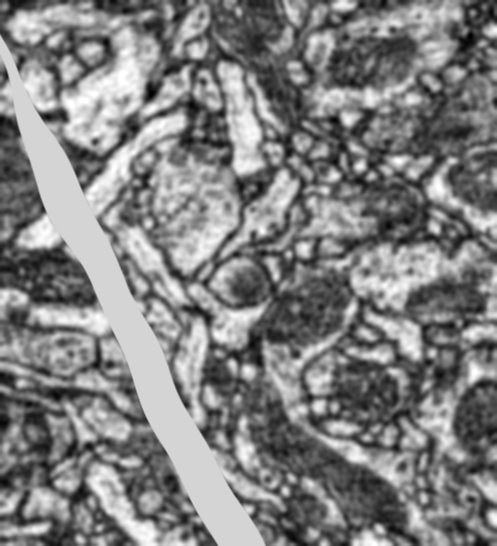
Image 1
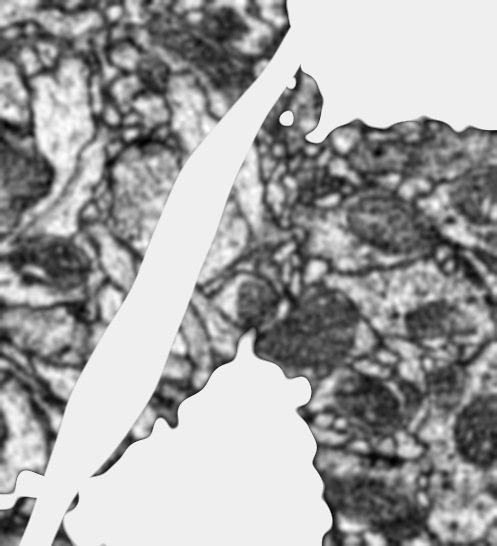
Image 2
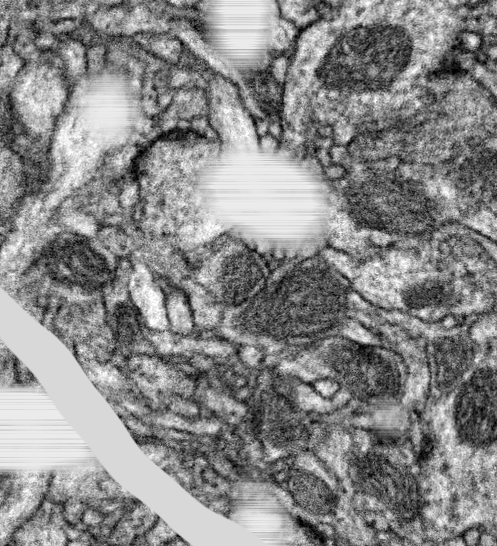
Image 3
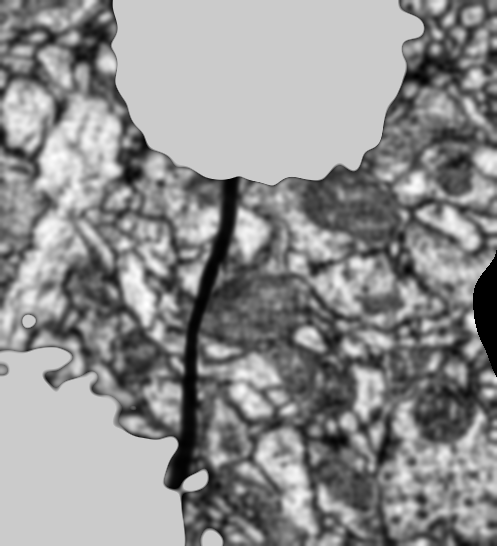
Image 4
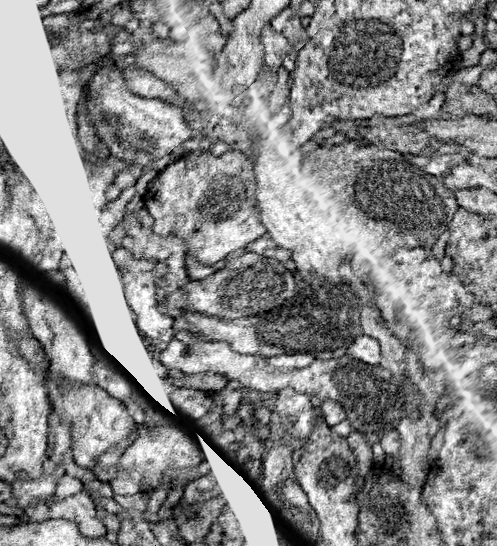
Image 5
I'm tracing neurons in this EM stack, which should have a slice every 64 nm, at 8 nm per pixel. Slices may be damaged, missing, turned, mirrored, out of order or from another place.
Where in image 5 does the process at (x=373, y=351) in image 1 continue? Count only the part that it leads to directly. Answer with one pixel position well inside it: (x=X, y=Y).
(x=363, y=349)

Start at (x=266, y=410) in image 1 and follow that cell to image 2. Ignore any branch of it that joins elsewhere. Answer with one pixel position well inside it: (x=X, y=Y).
(x=325, y=332)

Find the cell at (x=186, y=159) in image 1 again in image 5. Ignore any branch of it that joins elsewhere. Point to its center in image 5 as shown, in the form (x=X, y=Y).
(x=210, y=200)

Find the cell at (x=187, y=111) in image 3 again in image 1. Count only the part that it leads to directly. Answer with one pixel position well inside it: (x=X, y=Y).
(x=206, y=91)

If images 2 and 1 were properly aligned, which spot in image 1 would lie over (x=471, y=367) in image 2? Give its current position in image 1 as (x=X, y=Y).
(x=475, y=348)

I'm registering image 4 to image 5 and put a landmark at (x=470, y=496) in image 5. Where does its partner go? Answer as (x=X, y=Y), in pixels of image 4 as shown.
(x=428, y=469)

